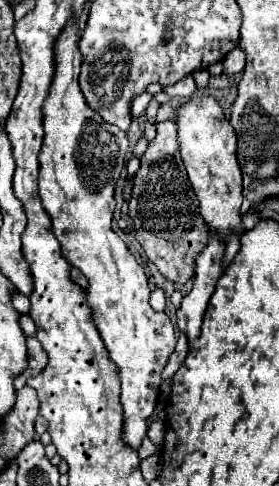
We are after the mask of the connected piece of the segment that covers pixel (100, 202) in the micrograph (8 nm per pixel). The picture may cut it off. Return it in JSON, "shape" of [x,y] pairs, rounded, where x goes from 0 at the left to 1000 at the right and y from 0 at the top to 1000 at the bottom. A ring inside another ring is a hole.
{"shape":[[[272,37],[244,41],[229,53],[229,66],[201,78],[194,99],[194,165],[186,181],[172,189],[172,206],[158,206],[158,292],[143,305],[143,416],[172,444],[186,449],[186,473],[208,490],[237,531],[265,551],[280,551],[315,572],[315,626],[337,638],[337,658],[358,679],[358,691],[380,708],[394,741],[423,753],[430,774],[430,827],[444,848],[444,881],[437,881],[437,905],[473,926],[495,926],[530,881],[530,864],[552,848],[566,807],[573,807],[573,770],[624,724],[631,691],[616,658],[588,642],[552,642],[530,626],[538,597],[530,597],[530,572],[509,556],[509,547],[487,539],[487,531],[466,523],[437,490],[401,473],[401,436],[409,436],[409,383],[430,366],[430,354],[444,350],[444,317],[459,309],[459,284],[452,272],[430,263],[387,255],[366,247],[351,230],[315,222],[287,177],[280,177],[280,152],[294,115],[280,103],[287,86],[287,49]]]}

